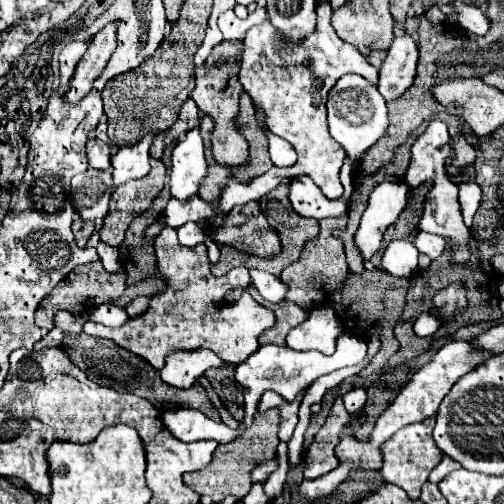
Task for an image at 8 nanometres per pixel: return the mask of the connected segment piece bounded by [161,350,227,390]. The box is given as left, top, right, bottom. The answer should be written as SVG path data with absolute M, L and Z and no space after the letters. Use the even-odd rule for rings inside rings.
M183 350L171 354L167 358L165 368L161 370L161 380L175 388L191 388L197 378L207 368L221 368L227 366L219 356L215 356L211 350L195 350L191 354L183 354Z

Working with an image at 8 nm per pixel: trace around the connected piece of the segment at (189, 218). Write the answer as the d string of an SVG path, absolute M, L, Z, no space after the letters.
M199 196L191 198L191 202L175 202L175 198L169 200L165 210L165 226L179 228L187 222L199 222L211 218L211 210L207 210L207 202Z

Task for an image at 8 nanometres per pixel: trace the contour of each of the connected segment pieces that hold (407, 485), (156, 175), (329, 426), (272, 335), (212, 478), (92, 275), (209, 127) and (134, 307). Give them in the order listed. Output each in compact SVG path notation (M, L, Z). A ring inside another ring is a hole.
M423 422L417 424L409 424L405 428L401 428L399 432L395 432L387 442L381 444L381 452L383 452L383 468L381 474L387 482L397 484L399 488L403 488L409 498L417 500L421 496L421 486L423 482L427 482L429 472L441 462L443 452L437 448L431 428L425 426Z
M151 160L151 166L153 168L147 178L129 180L117 186L117 190L113 192L109 214L103 220L103 228L99 230L101 242L109 246L119 246L131 220L149 210L157 194L163 190L167 168L161 160Z
M337 398L327 422L323 424L323 428L315 434L307 456L305 456L305 478L319 478L331 470L335 470L339 466L339 460L335 456L335 446L341 440L341 430L343 426L347 426L351 420L351 414L345 410L343 400Z
M247 286L245 288L253 300L257 300L261 306L269 308L271 312L275 312L275 326L265 330L261 336L259 336L259 346L265 346L265 344L277 344L277 346L285 346L285 336L289 334L291 328L295 328L297 324L305 322L309 318L307 310L303 310L301 306L289 302L289 300L281 300L277 304L271 304L267 300L261 298L261 294L255 290L255 286Z
M271 408L267 412L255 412L253 424L245 432L245 436L241 436L229 444L219 444L215 448L211 464L207 468L201 468L195 472L187 472L183 476L183 482L187 486L191 486L197 494L211 496L213 502L223 500L227 494L243 498L251 488L251 466L255 466L255 462L263 462L263 458L271 458L271 454L275 454L275 448L279 444L279 440L275 438L277 430L279 430L279 410Z
M91 262L85 266L77 266L63 282L59 282L59 286L55 286L55 290L43 300L43 304L39 306L37 314L35 314L35 324L39 328L51 330L53 328L53 320L55 320L55 312L59 310L67 310L67 312L85 312L87 308L93 308L97 304L105 304L105 302L113 302L117 300L125 290L125 272L121 274L109 274L101 262Z
M205 116L201 120L201 136L203 136L203 142L205 142L205 154L207 158L211 158L211 132L213 132L213 120L211 116Z
M135 298L125 310L127 310L127 314L131 316L131 318L135 318L135 316L139 316L139 314L143 314L145 310L149 308L149 298Z

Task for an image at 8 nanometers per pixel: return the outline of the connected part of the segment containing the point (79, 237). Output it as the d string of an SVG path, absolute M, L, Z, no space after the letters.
M75 216L75 220L73 220L73 234L75 234L75 240L77 240L77 244L81 248L85 248L85 244L91 238L93 230L95 230L95 222L87 222L87 220Z

